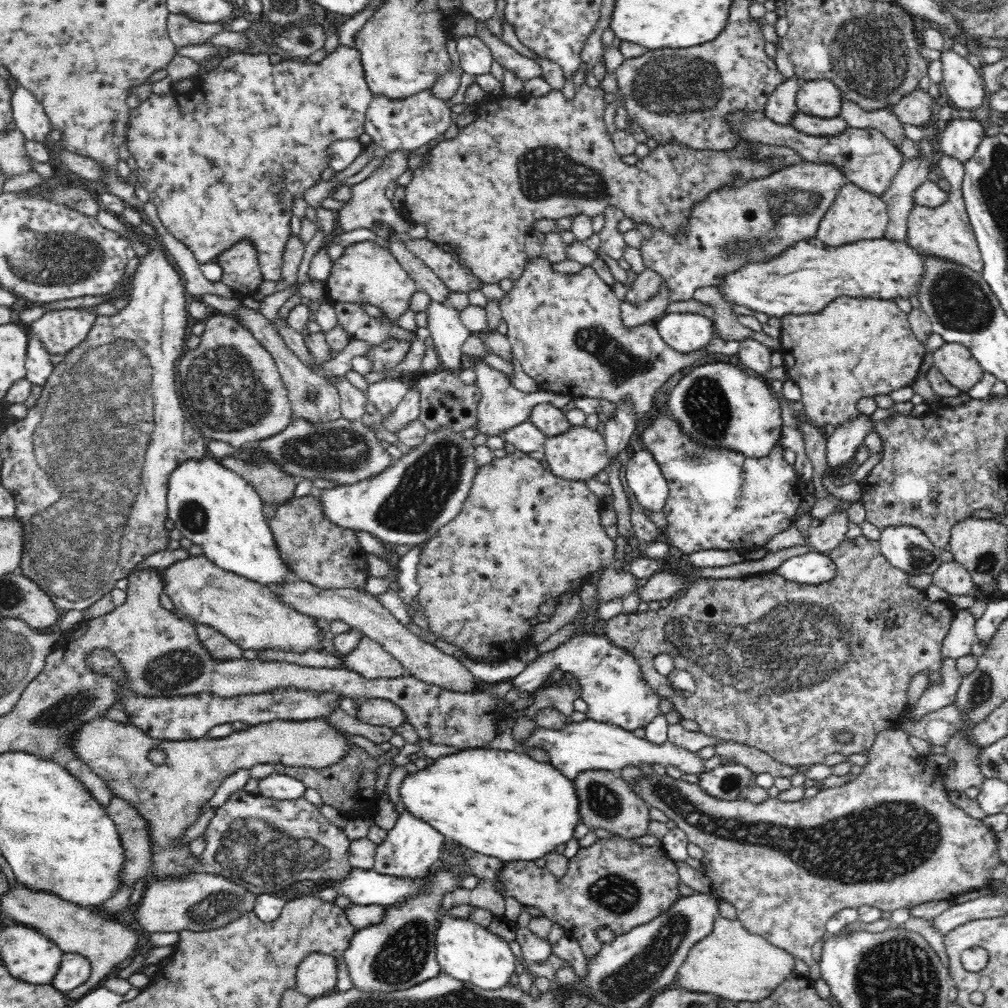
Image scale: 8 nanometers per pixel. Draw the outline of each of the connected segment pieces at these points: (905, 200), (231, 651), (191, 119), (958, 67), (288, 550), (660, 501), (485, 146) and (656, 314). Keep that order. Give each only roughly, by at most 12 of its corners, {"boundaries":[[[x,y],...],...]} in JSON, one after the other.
{"boundaries":[[[917,143],[924,158],[904,158],[881,197],[885,238],[906,241],[916,190],[928,181],[936,146]],[[195,624],[196,634],[216,661],[243,658],[240,646],[211,626]],[[360,51],[233,55],[125,147],[200,264],[282,280],[293,202],[364,132]],[[954,49],[941,51],[943,84],[952,106],[986,105],[980,69]],[[316,493],[278,505],[268,526],[297,579],[366,592],[355,530]],[[628,451],[626,484],[645,509],[662,512],[668,481],[652,453]],[[587,83],[499,96],[402,213],[486,284],[542,219],[616,206],[678,236],[772,176],[749,141],[625,164]],[[667,284],[656,297],[636,304],[621,302],[624,327],[655,323],[671,305]]]}

